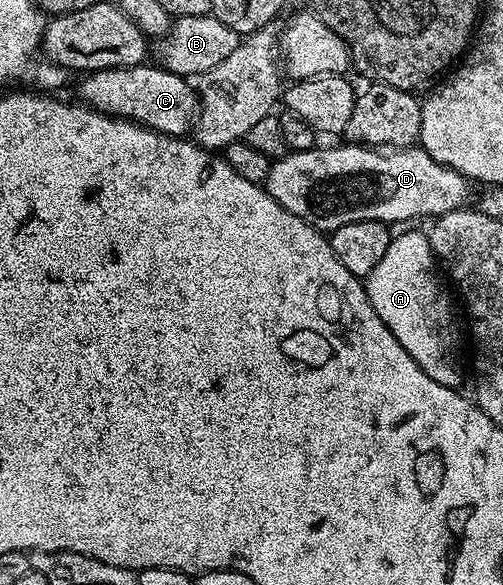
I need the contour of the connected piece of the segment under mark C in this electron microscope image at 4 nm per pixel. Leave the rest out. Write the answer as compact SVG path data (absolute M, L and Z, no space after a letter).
M162 65L147 67L110 67L104 71L93 71L82 76L78 98L86 106L103 115L114 115L117 119L130 119L140 127L147 127L161 135L183 137L192 130L199 110L199 96L184 76L166 71Z

